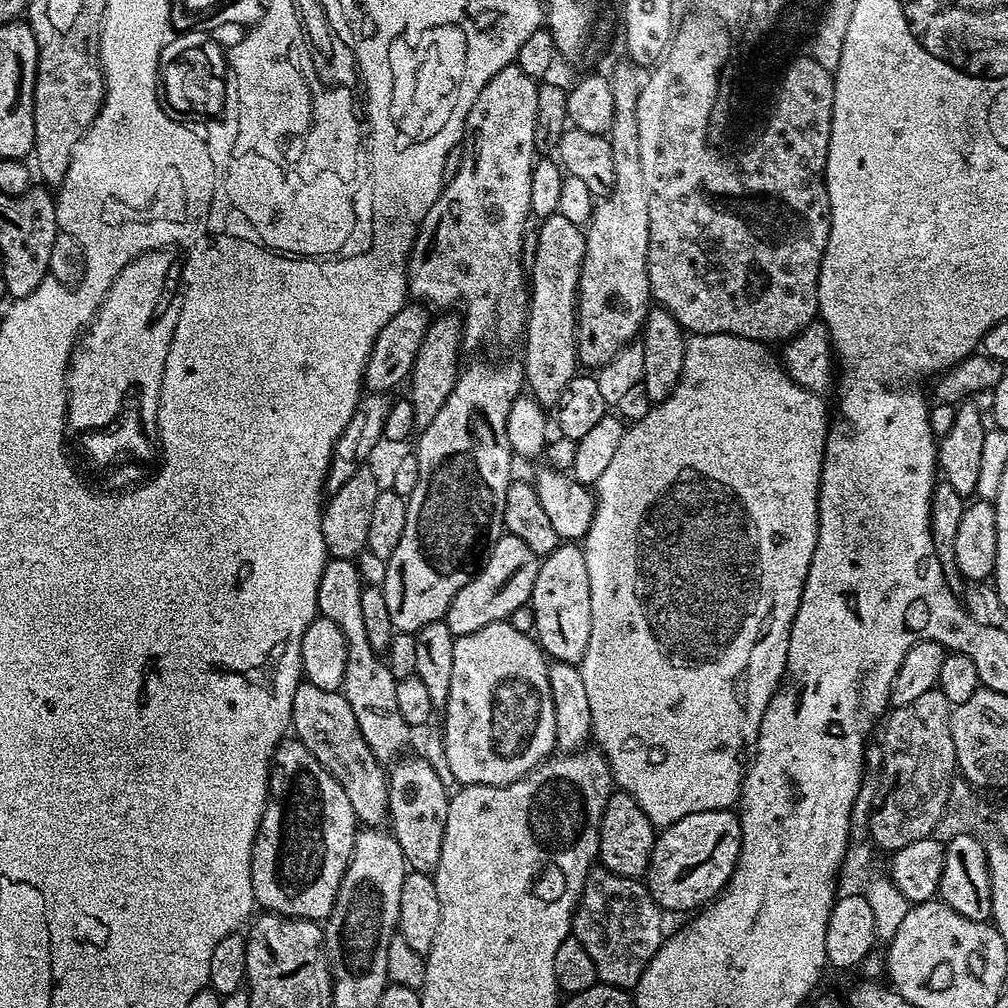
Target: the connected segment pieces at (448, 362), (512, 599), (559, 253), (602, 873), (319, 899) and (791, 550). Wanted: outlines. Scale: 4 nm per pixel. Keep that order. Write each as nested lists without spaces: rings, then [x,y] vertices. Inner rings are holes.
[[[448,314],[445,320],[433,319],[428,325],[426,334],[422,338],[422,346],[418,346],[416,361],[410,373],[410,379],[407,381],[406,399],[410,401],[414,408],[414,422],[417,429],[424,429],[434,422],[438,415],[438,410],[446,402],[452,387],[456,385],[458,367],[456,362],[460,356],[460,344],[464,340],[464,322],[459,315]]]
[[[507,534],[500,536],[498,542],[494,542],[494,546],[484,557],[484,563],[480,565],[476,575],[470,582],[466,582],[466,586],[462,586],[462,590],[458,590],[458,594],[450,602],[443,619],[450,626],[453,636],[474,634],[474,630],[482,630],[482,626],[487,624],[507,621],[514,614],[514,610],[518,610],[518,606],[529,603],[534,590],[534,578],[538,578],[540,562],[541,557],[536,556],[534,550],[530,550],[530,546],[522,542],[522,538],[514,538]]]
[[[559,214],[546,218],[539,225],[540,233],[536,236],[536,253],[530,264],[530,299],[526,313],[526,323],[522,333],[524,340],[524,378],[527,391],[533,400],[539,402],[541,409],[555,409],[562,398],[562,390],[578,375],[576,358],[576,284],[580,281],[580,266],[584,261],[585,233],[581,225],[562,218]]]
[[[596,866],[588,874],[580,901],[572,914],[571,935],[575,936],[578,942],[582,942],[582,946],[586,946],[586,954],[590,954],[590,958],[594,961],[596,979],[599,983],[632,990],[661,946],[660,916],[662,917],[662,909],[652,901],[652,895],[639,879],[619,876],[608,868]]]
[[[285,738],[274,750],[272,755],[272,767],[268,769],[268,801],[264,807],[264,813],[260,819],[260,825],[256,831],[256,841],[252,847],[252,885],[256,895],[256,903],[262,909],[278,916],[291,916],[294,920],[315,920],[317,922],[327,921],[330,910],[334,910],[336,895],[340,889],[342,878],[348,869],[348,863],[352,857],[352,851],[356,845],[356,833],[358,821],[354,814],[354,806],[350,806],[350,798],[346,798],[346,790],[327,770],[306,750],[306,746],[298,739]]]
[[[730,334],[687,337],[684,365],[676,387],[633,428],[631,425],[625,431],[610,466],[598,478],[594,486],[596,513],[582,541],[586,574],[590,574],[592,625],[590,646],[586,646],[586,654],[578,667],[590,698],[592,734],[608,760],[615,787],[630,793],[634,802],[642,806],[649,822],[660,830],[686,818],[686,814],[728,810],[739,801],[750,746],[760,736],[762,714],[766,714],[766,706],[788,667],[790,630],[816,549],[820,475],[830,418],[824,414],[824,404],[820,401],[823,399],[793,382],[764,348],[767,347],[763,343]]]

